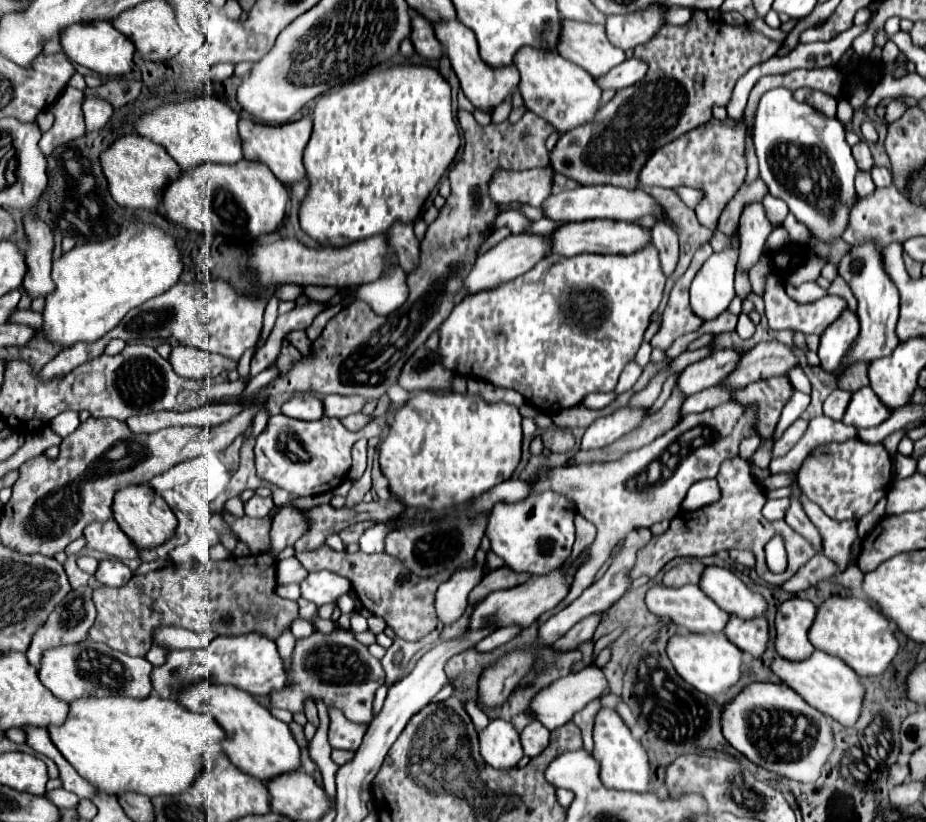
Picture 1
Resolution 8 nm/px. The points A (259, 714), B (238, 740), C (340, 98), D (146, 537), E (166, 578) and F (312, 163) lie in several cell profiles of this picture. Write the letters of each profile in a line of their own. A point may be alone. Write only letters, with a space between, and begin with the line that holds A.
A B
C F
D
E

